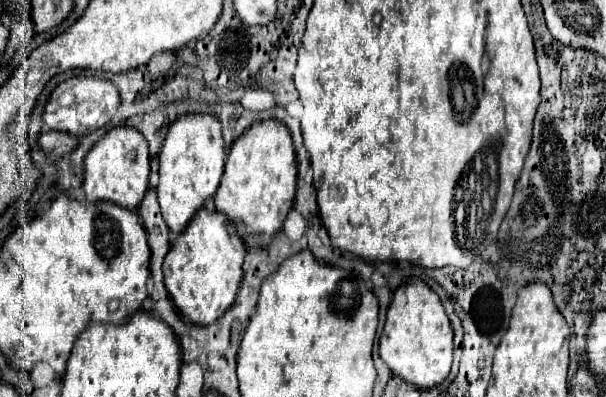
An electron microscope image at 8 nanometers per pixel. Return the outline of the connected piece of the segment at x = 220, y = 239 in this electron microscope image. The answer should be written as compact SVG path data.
M200 208L188 222L184 232L180 232L164 258L164 286L176 304L176 308L192 324L208 326L216 322L234 302L240 280L242 280L242 260L246 246L236 232L230 230L230 218L220 212L208 212Z

